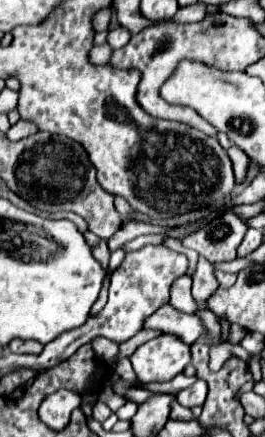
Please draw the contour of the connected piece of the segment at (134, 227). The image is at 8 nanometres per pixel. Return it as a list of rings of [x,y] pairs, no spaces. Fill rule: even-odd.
[[[125,222],[121,226],[121,230],[117,230],[111,238],[109,238],[109,250],[117,250],[121,248],[125,242],[133,240],[135,236],[141,236],[141,234],[155,234],[155,232],[167,232],[169,228],[163,228],[163,226],[151,226],[151,224],[143,224],[143,222]]]

